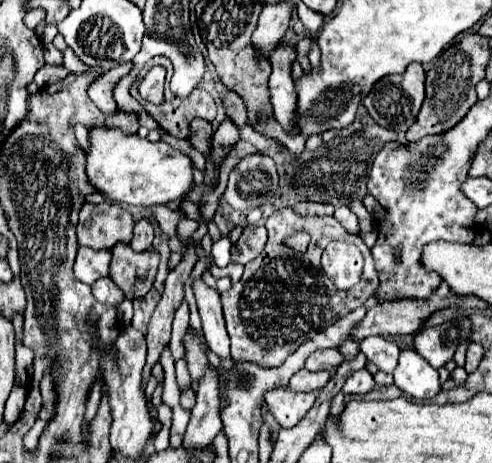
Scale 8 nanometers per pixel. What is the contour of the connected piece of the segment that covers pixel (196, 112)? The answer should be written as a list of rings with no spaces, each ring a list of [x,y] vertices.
[[[166,81],[164,103],[160,103],[160,105],[152,105],[152,103],[146,103],[144,99],[140,99],[138,85],[134,85],[130,93],[142,103],[142,107],[154,117],[154,121],[162,129],[166,129],[170,135],[174,135],[178,139],[186,139],[190,135],[188,123],[194,117],[202,117],[206,121],[214,121],[216,103],[214,103],[214,99],[208,93],[192,93],[190,97],[180,99],[172,91],[168,91],[168,83],[170,81]]]

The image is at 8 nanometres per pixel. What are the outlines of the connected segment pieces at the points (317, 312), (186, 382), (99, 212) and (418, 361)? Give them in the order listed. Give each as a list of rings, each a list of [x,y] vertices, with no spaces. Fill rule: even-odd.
[[[292,207],[272,213],[266,221],[268,243],[266,249],[252,261],[246,263],[244,275],[230,291],[222,293],[222,307],[226,329],[232,341],[232,359],[234,361],[254,361],[264,367],[278,367],[292,355],[304,341],[314,339],[328,325],[338,321],[342,315],[364,305],[378,287],[378,273],[370,249],[360,235],[348,233],[334,217],[300,217]],[[296,233],[308,233],[310,245],[304,253],[290,249],[284,241]],[[330,241],[348,241],[354,243],[364,255],[364,273],[358,287],[344,291],[338,297],[338,289],[328,281],[316,279],[320,273],[320,257],[324,247]]]
[[[184,359],[176,361],[176,379],[178,379],[180,391],[186,391],[186,389],[190,389],[190,375],[188,375],[186,361],[184,361]]]
[[[104,201],[100,205],[84,203],[76,227],[78,243],[92,249],[112,249],[116,243],[130,243],[134,219],[128,209],[118,203]]]
[[[412,349],[400,353],[394,383],[414,399],[432,399],[442,389],[438,371]]]

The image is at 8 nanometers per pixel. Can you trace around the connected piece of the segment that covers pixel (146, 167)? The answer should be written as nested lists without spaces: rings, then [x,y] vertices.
[[[92,129],[92,147],[86,153],[86,175],[90,183],[112,201],[154,207],[184,199],[192,185],[192,159],[164,141],[150,143],[138,135],[124,135],[120,129]]]

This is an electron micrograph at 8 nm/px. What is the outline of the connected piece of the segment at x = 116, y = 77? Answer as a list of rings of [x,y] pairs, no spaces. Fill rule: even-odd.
[[[124,63],[112,71],[106,71],[106,77],[98,77],[92,81],[92,85],[88,87],[88,95],[92,99],[92,103],[104,113],[104,115],[114,115],[118,111],[118,105],[114,101],[114,83],[120,81],[128,71],[132,69],[132,63]]]

